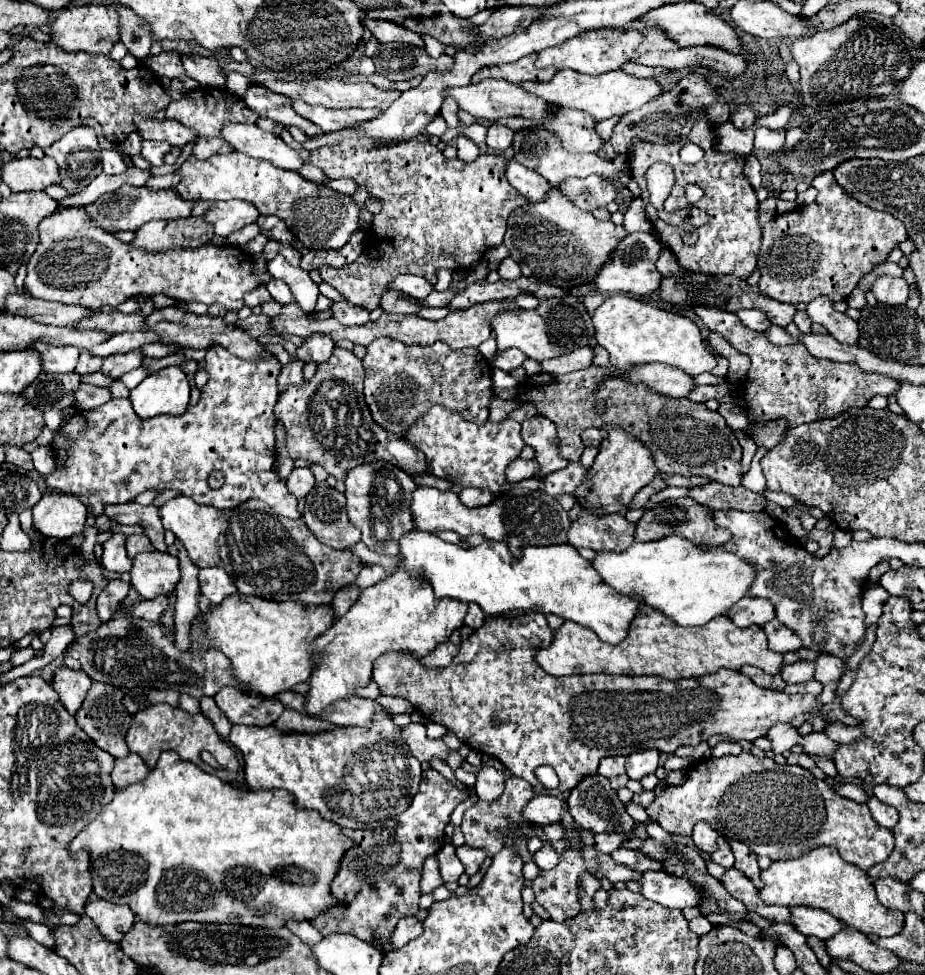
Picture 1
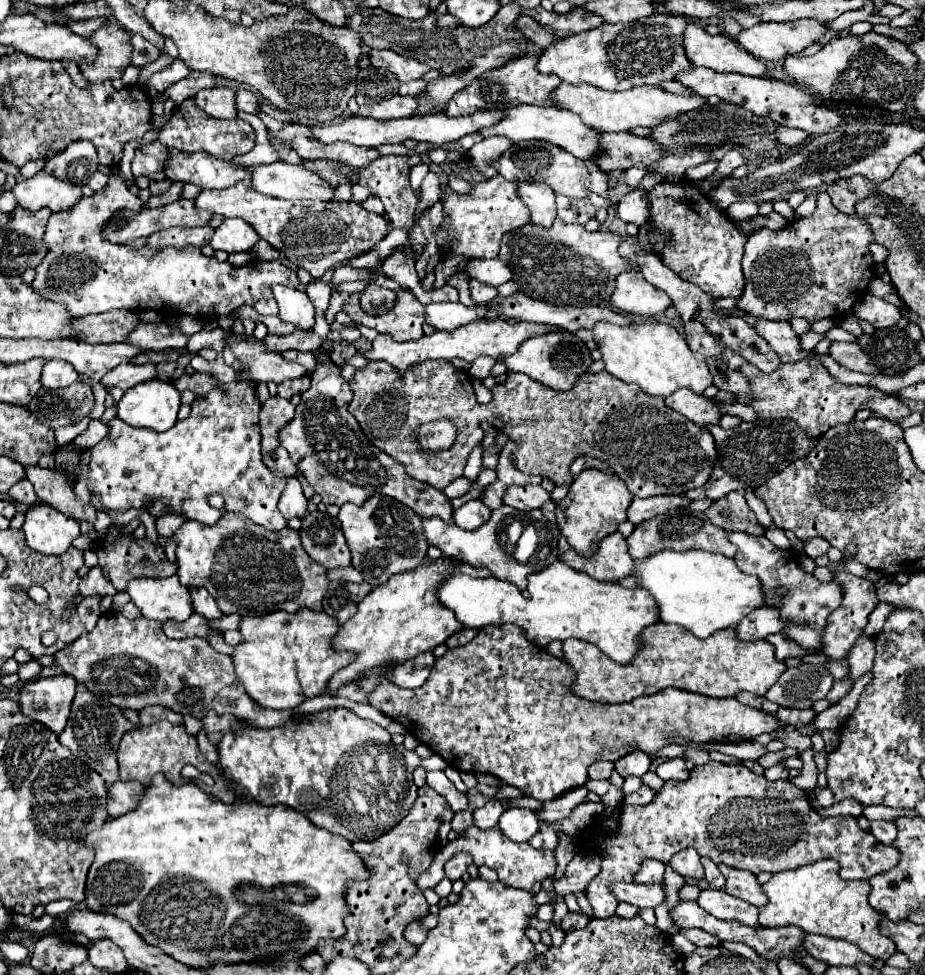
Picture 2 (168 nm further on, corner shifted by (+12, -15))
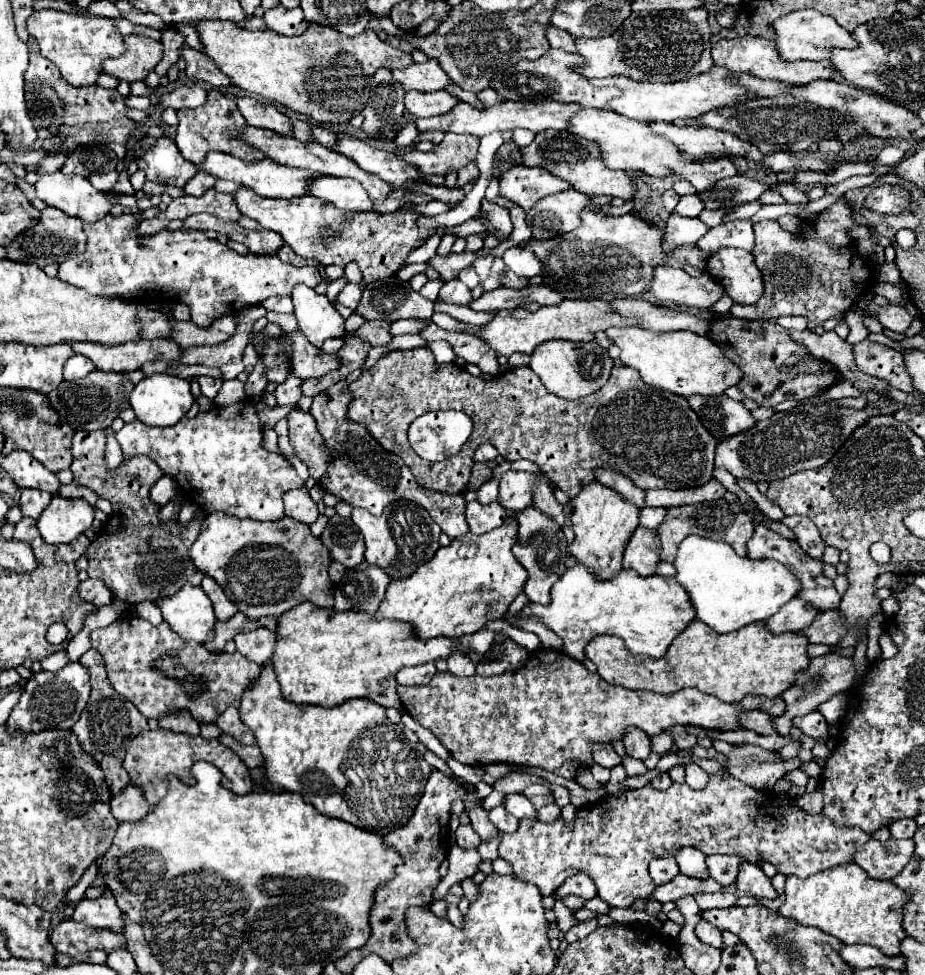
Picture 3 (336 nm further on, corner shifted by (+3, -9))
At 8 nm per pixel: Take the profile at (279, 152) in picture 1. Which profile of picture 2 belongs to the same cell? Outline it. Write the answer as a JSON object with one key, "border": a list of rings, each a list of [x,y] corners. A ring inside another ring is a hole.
{"border":[[[285,161],[269,165],[247,167],[251,173],[251,185],[255,191],[279,199],[309,199],[331,201],[333,189],[319,179],[319,175],[307,171],[301,165],[289,165]]]}

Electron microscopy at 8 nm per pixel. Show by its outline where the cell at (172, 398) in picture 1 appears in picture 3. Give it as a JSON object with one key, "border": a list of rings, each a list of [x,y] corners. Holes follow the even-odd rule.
{"border":[[[168,373],[144,377],[130,393],[130,405],[136,417],[154,427],[170,427],[178,423],[192,403],[190,383]]]}

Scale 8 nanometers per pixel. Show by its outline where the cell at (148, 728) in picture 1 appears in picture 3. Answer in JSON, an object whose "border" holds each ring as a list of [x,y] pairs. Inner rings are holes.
{"border":[[[168,729],[140,731],[130,741],[130,747],[128,747],[126,757],[124,757],[124,769],[128,771],[130,781],[144,791],[146,801],[154,807],[166,795],[168,775],[176,775],[180,781],[192,785],[190,767],[196,761],[210,761],[210,763],[214,763],[222,771],[222,787],[226,787],[226,789],[230,789],[230,791],[234,791],[238,795],[244,795],[248,791],[252,791],[252,781],[250,781],[248,767],[240,761],[240,757],[232,749],[222,745],[218,739],[208,741],[208,739],[200,737],[200,735],[192,737],[192,735],[184,735],[184,733],[172,733]]]}

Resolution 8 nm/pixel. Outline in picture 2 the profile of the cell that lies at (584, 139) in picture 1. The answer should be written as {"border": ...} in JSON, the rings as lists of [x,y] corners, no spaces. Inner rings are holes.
{"border":[[[601,133],[595,159],[591,159],[599,169],[627,169],[637,163],[653,163],[661,157],[663,147],[657,147],[645,137],[631,133]]]}

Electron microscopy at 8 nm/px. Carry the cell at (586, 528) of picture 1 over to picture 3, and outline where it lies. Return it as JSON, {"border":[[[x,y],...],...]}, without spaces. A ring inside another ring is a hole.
{"border":[[[638,527],[630,537],[624,551],[624,569],[634,569],[644,577],[656,575],[660,563],[660,539],[658,533],[646,527]]]}

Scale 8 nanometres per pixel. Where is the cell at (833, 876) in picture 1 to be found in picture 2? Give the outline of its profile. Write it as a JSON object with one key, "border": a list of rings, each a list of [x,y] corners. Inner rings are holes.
{"border":[[[821,859],[799,869],[781,871],[771,875],[767,883],[761,885],[767,895],[767,905],[759,909],[759,925],[763,927],[783,927],[797,925],[807,933],[837,937],[855,943],[861,951],[877,957],[889,959],[897,949],[891,939],[879,931],[879,913],[867,903],[869,887],[867,881],[843,881],[837,875],[839,865],[831,859]]]}

